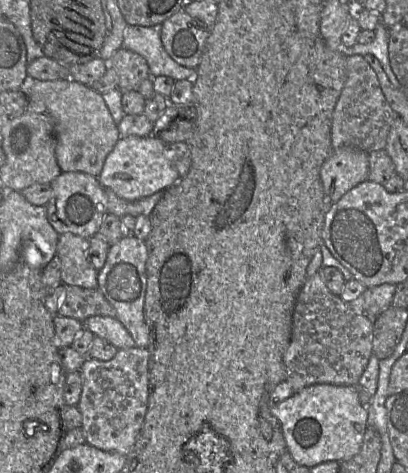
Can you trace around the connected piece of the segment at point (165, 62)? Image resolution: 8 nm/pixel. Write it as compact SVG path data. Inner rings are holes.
M128 24L124 30L123 47L146 60L151 77L169 76L175 81L188 79L192 83L196 78L196 69L178 64L164 49L161 41L161 25Z

